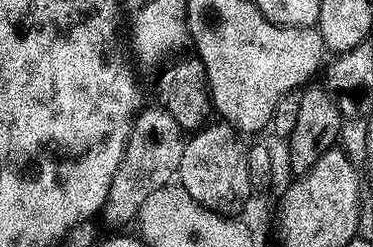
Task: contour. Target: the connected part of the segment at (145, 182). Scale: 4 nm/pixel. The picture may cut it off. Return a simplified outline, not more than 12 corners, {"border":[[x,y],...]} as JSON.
{"border":[[136,115],[102,218],[122,226],[180,171],[184,129]]}

